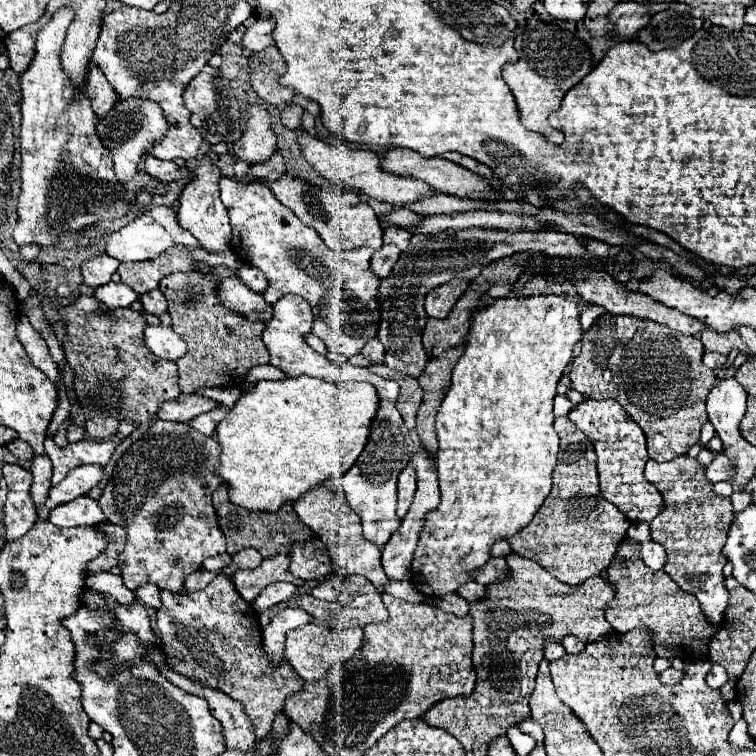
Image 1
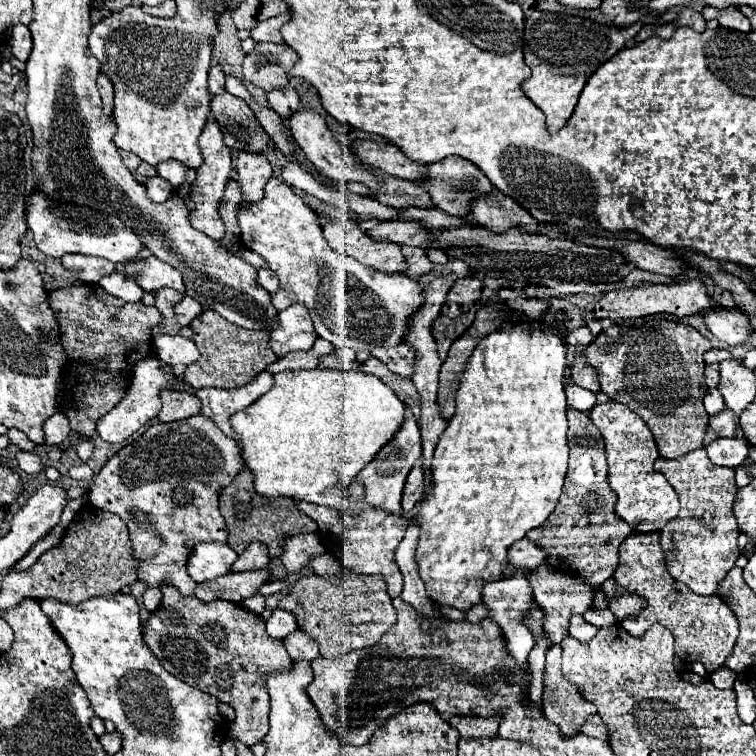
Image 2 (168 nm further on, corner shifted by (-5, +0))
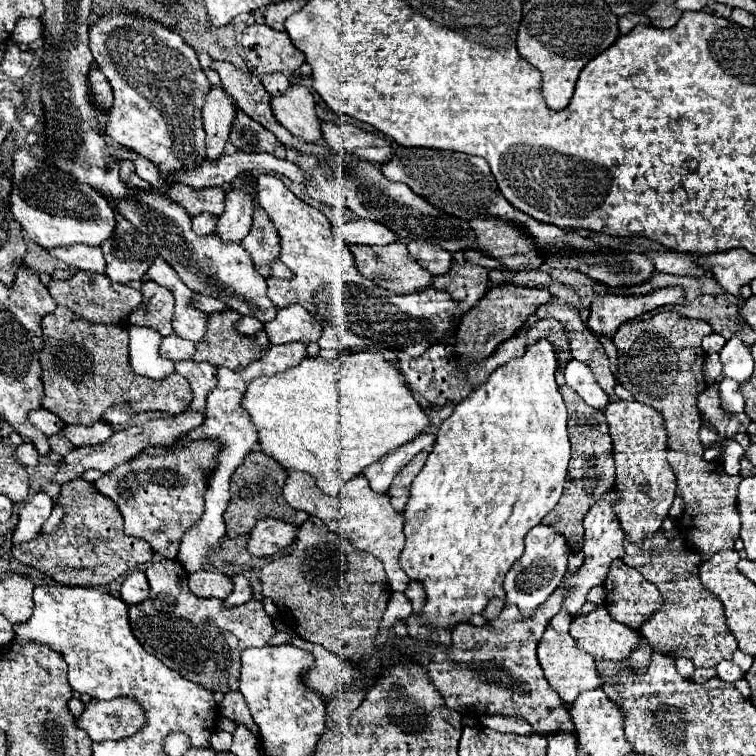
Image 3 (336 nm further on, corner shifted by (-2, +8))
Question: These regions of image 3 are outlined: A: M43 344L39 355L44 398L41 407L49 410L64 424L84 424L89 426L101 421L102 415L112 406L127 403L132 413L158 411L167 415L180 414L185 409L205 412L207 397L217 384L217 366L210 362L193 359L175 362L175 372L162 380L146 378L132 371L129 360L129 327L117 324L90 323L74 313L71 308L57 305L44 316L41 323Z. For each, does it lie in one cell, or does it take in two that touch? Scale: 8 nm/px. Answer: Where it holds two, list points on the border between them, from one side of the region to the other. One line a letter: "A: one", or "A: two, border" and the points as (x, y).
A: two, border (175, 371), (187, 381), (191, 389), (192, 398), (188, 406), (189, 408)

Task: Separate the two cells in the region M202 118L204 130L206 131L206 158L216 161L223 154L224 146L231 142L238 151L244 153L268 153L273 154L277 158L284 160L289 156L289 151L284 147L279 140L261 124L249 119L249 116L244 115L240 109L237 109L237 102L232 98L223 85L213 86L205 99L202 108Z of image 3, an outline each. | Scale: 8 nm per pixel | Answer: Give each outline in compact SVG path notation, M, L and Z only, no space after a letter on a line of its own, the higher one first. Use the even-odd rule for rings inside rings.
M223 85L211 87L202 108L208 160L216 161L223 154L224 146L229 142L236 112L237 102L229 93L226 93Z
M237 109L236 117L232 123L229 135L231 142L238 151L244 153L268 153L284 160L289 156L289 151L279 140L261 124L249 119L240 109Z

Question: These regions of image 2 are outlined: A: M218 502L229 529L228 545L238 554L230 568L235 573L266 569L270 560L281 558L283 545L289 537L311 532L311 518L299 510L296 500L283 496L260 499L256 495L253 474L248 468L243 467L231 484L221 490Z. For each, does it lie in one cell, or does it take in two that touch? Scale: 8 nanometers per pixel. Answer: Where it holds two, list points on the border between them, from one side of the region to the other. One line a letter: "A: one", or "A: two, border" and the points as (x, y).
A: two, border (238, 555), (251, 542), (259, 541), (266, 547), (270, 559)

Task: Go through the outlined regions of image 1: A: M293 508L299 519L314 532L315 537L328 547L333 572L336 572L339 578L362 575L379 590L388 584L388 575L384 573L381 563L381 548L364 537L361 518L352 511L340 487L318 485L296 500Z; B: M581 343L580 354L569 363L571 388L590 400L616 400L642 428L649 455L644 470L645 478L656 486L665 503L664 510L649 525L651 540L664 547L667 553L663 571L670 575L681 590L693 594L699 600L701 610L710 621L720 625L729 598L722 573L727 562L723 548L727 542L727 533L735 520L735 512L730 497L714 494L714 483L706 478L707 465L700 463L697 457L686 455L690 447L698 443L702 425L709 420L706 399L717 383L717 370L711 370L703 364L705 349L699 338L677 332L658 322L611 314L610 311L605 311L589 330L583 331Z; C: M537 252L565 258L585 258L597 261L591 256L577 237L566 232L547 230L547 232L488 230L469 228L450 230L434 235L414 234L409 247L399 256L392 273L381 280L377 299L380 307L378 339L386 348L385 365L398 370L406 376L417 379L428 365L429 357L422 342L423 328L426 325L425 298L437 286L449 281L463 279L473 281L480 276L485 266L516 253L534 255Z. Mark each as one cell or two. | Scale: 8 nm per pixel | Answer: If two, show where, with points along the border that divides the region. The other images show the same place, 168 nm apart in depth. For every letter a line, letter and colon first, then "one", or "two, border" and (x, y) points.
A: one
B: two, border (685, 454), (677, 455), (668, 461), (649, 459)
C: one

